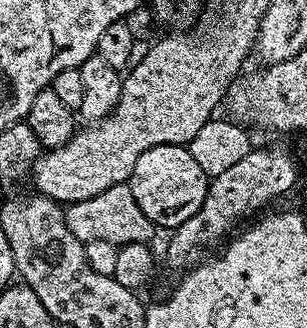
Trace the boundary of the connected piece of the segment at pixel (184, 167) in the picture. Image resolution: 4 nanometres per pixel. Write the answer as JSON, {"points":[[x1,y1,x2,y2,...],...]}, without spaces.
{"points":[[157,146,148,148,148,152,136,160,128,185,132,196,136,196,136,204,140,204,140,212,152,220,155,228,176,228,184,224,188,216,196,216,200,204,204,204,208,175,201,170,186,146]]}

